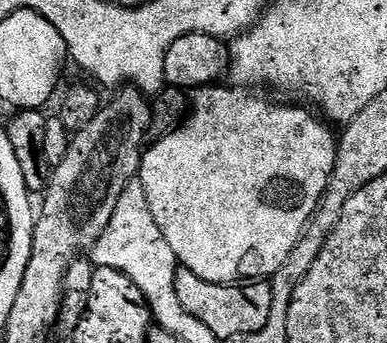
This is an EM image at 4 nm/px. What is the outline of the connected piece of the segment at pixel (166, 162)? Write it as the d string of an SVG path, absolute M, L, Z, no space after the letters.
M214 83L205 86L205 88L199 88L192 94L191 97L191 112L187 120L182 124L180 129L174 129L173 132L164 134L160 139L154 140L152 144L148 146L145 150L145 158L141 161L141 171L139 174L139 183L144 187L145 194L149 200L149 206L151 211L155 215L155 219L159 223L159 227L163 231L163 235L173 248L173 257L176 260L181 260L180 264L184 268L189 269L195 275L199 275L199 279L207 279L207 283L223 283L224 285L231 285L234 283L248 283L250 281L255 281L258 279L273 279L273 276L288 263L289 260L293 257L293 252L301 245L301 240L305 237L305 228L313 221L313 216L316 213L319 213L319 210L322 208L325 194L329 192L329 184L333 179L333 172L337 166L337 150L339 148L339 137L335 132L332 133L329 128L331 128L330 122L328 120L322 119L316 112L308 113L305 109L300 109L297 105L280 105L277 101L268 101L265 97L260 97L260 92L250 91L245 87L228 87L229 89L224 89L221 83Z

